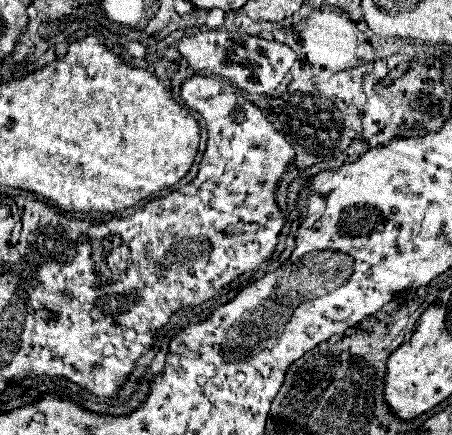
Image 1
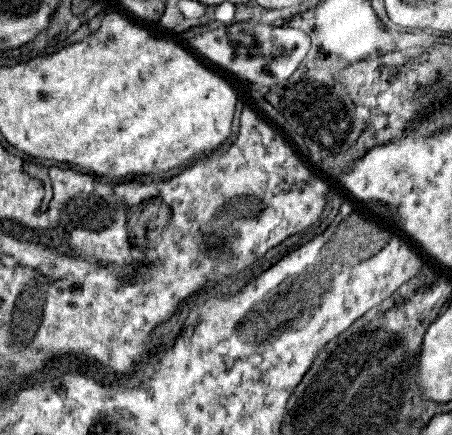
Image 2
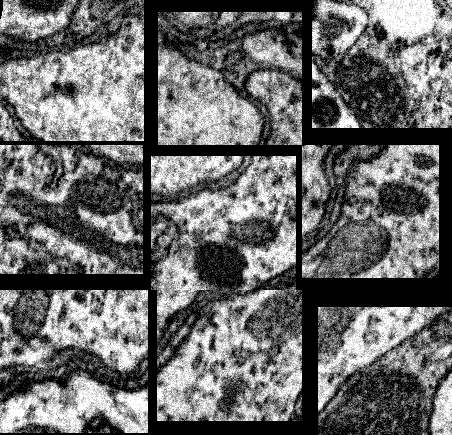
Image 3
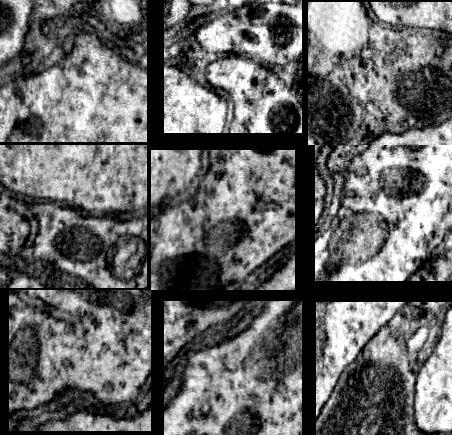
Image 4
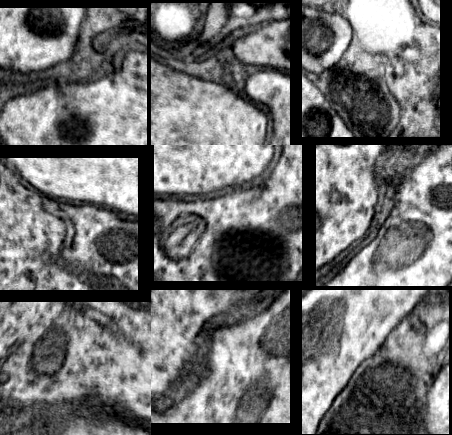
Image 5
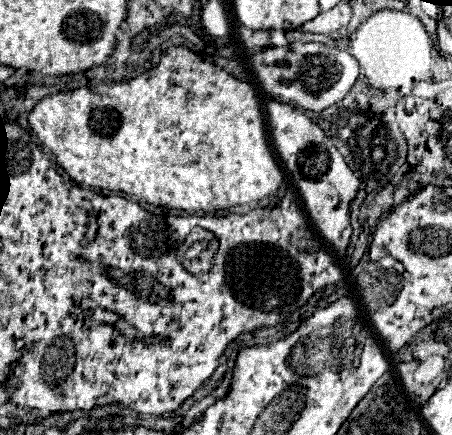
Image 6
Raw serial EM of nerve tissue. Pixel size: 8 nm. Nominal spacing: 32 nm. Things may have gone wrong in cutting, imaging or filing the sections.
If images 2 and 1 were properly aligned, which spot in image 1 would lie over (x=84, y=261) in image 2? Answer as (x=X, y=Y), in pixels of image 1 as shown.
(x=56, y=294)

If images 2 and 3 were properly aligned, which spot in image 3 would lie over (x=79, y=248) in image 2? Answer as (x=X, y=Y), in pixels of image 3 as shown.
(x=85, y=228)

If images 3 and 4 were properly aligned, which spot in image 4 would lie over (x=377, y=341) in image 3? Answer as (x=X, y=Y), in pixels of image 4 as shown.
(x=358, y=331)

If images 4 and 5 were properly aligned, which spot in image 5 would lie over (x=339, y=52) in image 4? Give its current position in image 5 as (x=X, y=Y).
(x=381, y=50)

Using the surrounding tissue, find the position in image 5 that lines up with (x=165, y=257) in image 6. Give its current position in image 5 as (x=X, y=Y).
(x=131, y=264)

